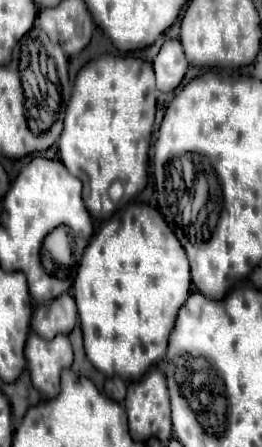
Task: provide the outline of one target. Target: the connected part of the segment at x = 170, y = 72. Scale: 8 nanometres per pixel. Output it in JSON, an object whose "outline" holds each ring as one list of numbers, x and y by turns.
{"outline":[[171,39,165,41,165,45,161,47,159,55,153,61,153,69,157,75,157,89,161,93,177,89,187,71,187,61,185,55,181,53,181,43]]}

